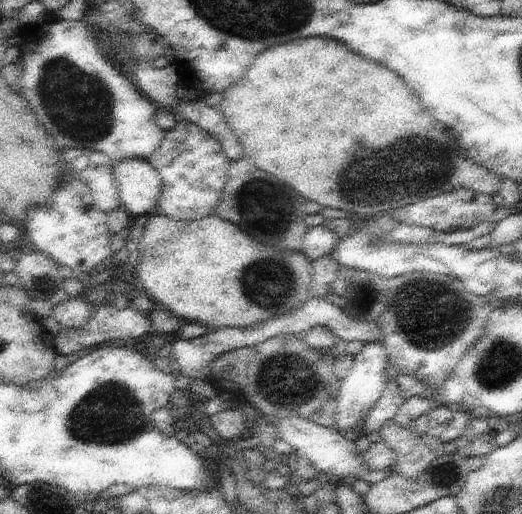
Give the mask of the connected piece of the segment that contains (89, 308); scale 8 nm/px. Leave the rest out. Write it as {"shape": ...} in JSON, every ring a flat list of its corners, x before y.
{"shape":[[80,295,55,305,51,317,60,325,79,329,93,317,97,310,96,305,90,304]]}

